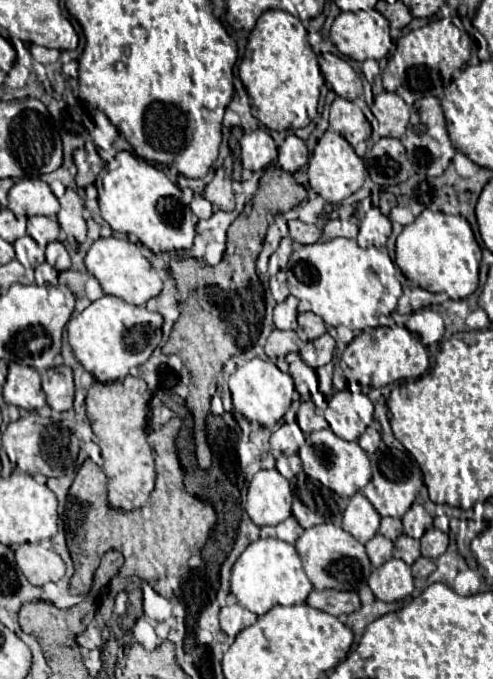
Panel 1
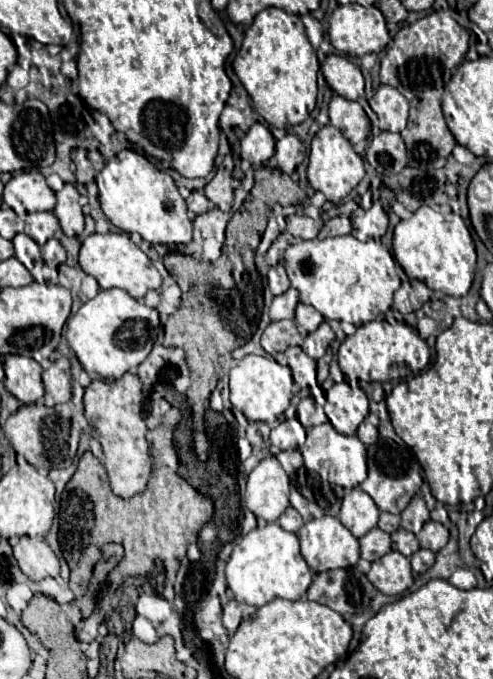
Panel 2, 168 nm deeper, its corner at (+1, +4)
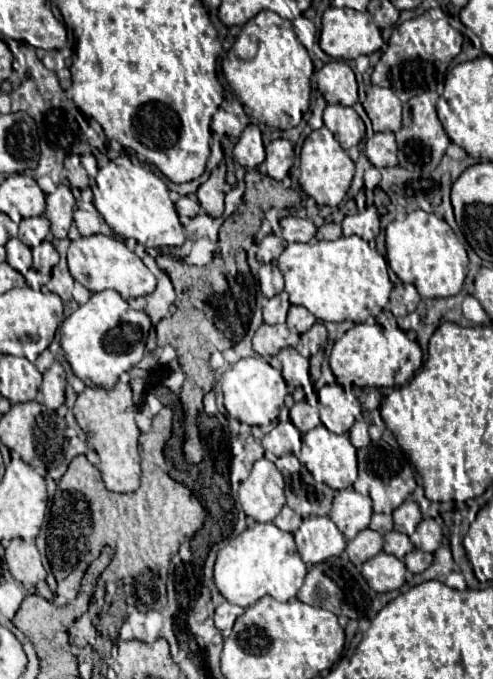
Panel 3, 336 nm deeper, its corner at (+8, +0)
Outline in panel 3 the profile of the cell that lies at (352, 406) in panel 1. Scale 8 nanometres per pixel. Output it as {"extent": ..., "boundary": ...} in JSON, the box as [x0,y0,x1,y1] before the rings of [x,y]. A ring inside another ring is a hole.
{"extent":[317,383,356,434],"boundary":[[[337,383],[326,385],[317,393],[322,424],[334,434],[346,434],[356,422],[356,404],[344,396],[344,388],[337,386]]]}

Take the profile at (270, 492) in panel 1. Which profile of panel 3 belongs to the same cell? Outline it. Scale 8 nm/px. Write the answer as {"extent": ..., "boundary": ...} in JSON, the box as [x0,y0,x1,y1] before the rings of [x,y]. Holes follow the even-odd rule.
{"extent":[238,458,284,522],"boundary":[[[268,458],[254,462],[252,472],[238,488],[238,500],[242,510],[256,522],[272,522],[282,506],[284,498],[284,478],[282,472]]]}

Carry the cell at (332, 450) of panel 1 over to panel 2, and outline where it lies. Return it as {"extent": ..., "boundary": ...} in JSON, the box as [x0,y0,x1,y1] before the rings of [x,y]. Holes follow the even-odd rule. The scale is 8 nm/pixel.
{"extent":[301,422,367,490],"boundary":[[[329,422],[313,426],[307,432],[307,442],[301,448],[304,467],[317,472],[322,478],[329,480],[331,484],[343,486],[345,490],[357,488],[367,478],[367,450],[365,444],[357,436],[345,436],[339,434]]]}

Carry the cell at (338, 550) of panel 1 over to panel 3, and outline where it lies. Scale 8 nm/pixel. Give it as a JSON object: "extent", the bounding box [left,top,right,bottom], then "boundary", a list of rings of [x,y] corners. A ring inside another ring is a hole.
{"extent":[294,516,346,564],"boundary":[[[310,516],[294,532],[298,552],[306,564],[324,562],[330,556],[340,556],[346,548],[344,534],[336,528],[330,516]]]}

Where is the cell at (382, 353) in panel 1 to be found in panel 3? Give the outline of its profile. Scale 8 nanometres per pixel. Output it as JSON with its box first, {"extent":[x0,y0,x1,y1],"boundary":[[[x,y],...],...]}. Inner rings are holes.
{"extent":[330,324,422,388],"boundary":[[[356,324],[342,338],[336,340],[334,350],[330,354],[330,368],[336,376],[336,382],[344,388],[360,386],[360,388],[396,388],[410,382],[416,370],[422,366],[422,350],[420,346],[406,336],[400,328],[386,330],[380,324]]]}

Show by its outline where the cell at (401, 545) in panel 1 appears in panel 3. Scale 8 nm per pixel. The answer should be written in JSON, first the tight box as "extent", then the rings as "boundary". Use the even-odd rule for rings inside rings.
{"extent":[384,530,414,560],"boundary":[[[392,530],[384,536],[384,552],[386,554],[394,554],[396,558],[402,560],[412,550],[414,550],[414,544],[410,542],[410,538],[406,534],[400,534],[400,532]]]}

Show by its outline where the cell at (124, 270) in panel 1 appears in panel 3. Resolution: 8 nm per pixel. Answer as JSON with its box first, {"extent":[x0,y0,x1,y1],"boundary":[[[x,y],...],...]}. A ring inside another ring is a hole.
{"extent":[68,234,156,300],"boundary":[[[92,234],[82,236],[74,242],[70,242],[68,248],[68,268],[76,282],[80,282],[90,292],[102,292],[102,290],[116,290],[124,300],[138,298],[154,292],[156,288],[156,276],[144,266],[144,262],[126,248],[122,240],[116,240],[112,236],[104,234]]]}

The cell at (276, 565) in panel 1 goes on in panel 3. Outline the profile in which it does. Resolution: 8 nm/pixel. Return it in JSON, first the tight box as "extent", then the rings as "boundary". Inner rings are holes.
{"extent":[214,522,306,608],"boundary":[[[272,522],[246,528],[240,536],[236,536],[218,552],[214,564],[216,588],[228,602],[234,602],[242,608],[252,606],[266,594],[274,596],[280,602],[297,598],[304,576],[306,576],[306,564],[302,562],[296,550],[294,536],[290,532],[280,530]]]}

